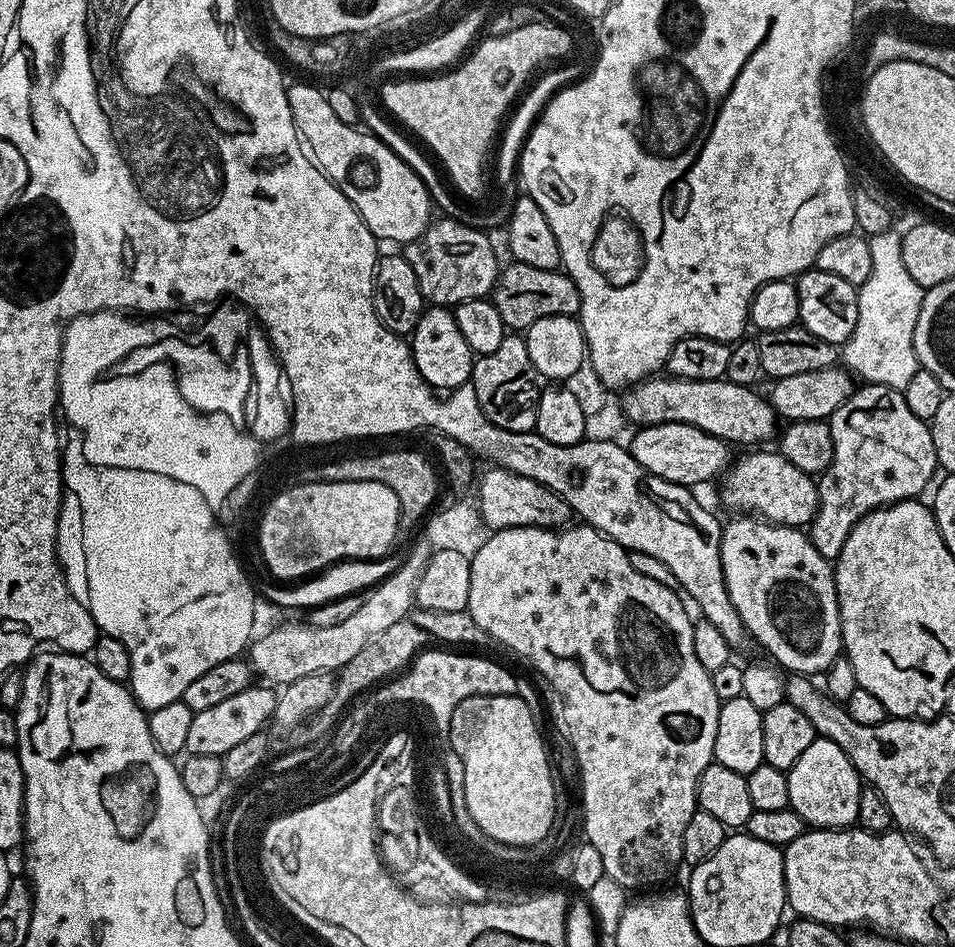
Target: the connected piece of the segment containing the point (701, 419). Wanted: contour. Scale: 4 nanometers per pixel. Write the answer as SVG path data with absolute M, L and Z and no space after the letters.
M656 374L639 384L633 384L631 388L623 393L622 403L624 415L636 426L647 426L649 424L665 424L666 422L682 422L690 426L698 426L698 430L706 430L714 434L719 440L728 441L729 445L748 444L744 446L760 446L763 440L768 440L777 435L778 417L772 409L771 403L764 400L756 393L755 387L747 384L735 384L729 380L680 380L677 376L667 374Z

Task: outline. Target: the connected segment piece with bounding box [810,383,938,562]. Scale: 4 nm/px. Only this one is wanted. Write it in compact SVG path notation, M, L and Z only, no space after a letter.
M865 383L857 387L852 396L828 420L830 434L834 438L836 453L830 466L818 477L818 506L816 516L810 525L812 545L830 562L835 562L850 538L850 530L866 514L875 508L885 508L887 504L897 504L903 500L914 500L921 495L920 491L933 483L932 475L938 472L936 451L932 429L918 414L913 414L906 406L906 398L899 388Z

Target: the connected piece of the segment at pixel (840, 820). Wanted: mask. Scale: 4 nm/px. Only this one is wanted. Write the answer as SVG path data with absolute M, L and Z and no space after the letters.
M817 738L806 746L802 758L787 769L789 805L812 828L851 828L858 821L858 798L862 777L846 754L834 742Z

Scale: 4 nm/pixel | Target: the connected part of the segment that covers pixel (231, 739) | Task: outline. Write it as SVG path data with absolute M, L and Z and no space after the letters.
M253 686L218 702L218 706L209 706L201 712L193 712L190 731L186 737L186 752L190 756L218 756L223 758L226 750L240 745L245 738L264 732L276 709L277 693L271 687Z

